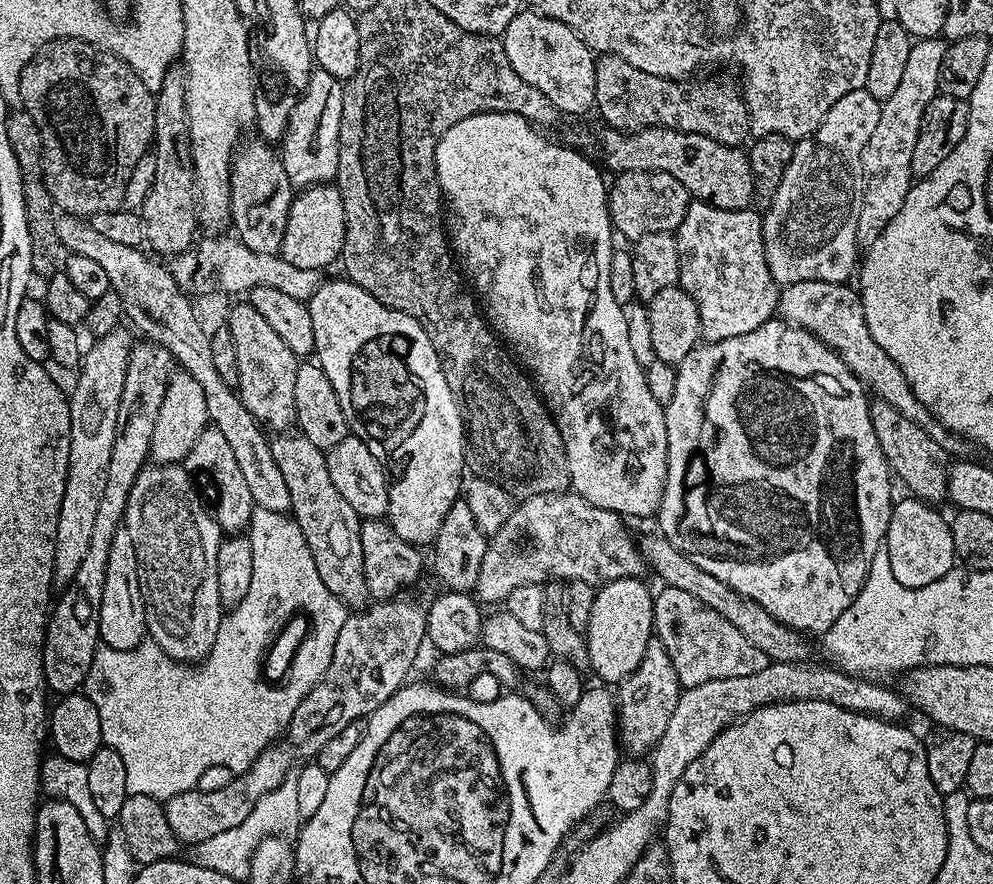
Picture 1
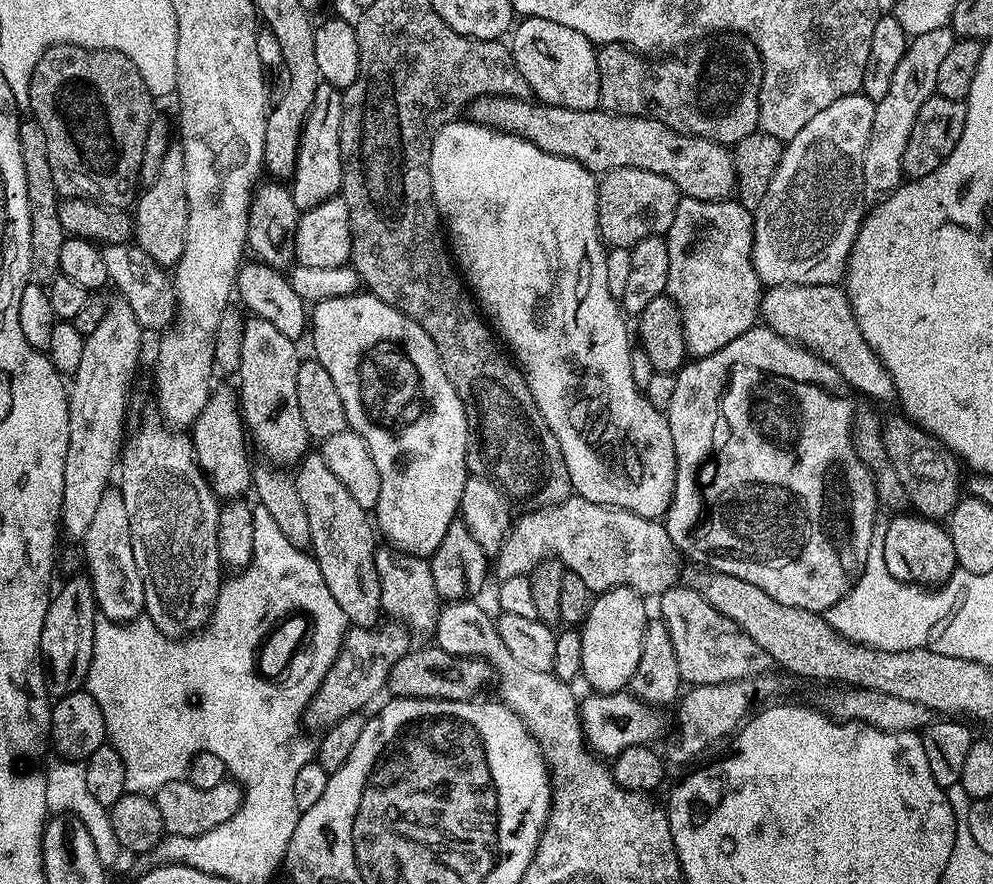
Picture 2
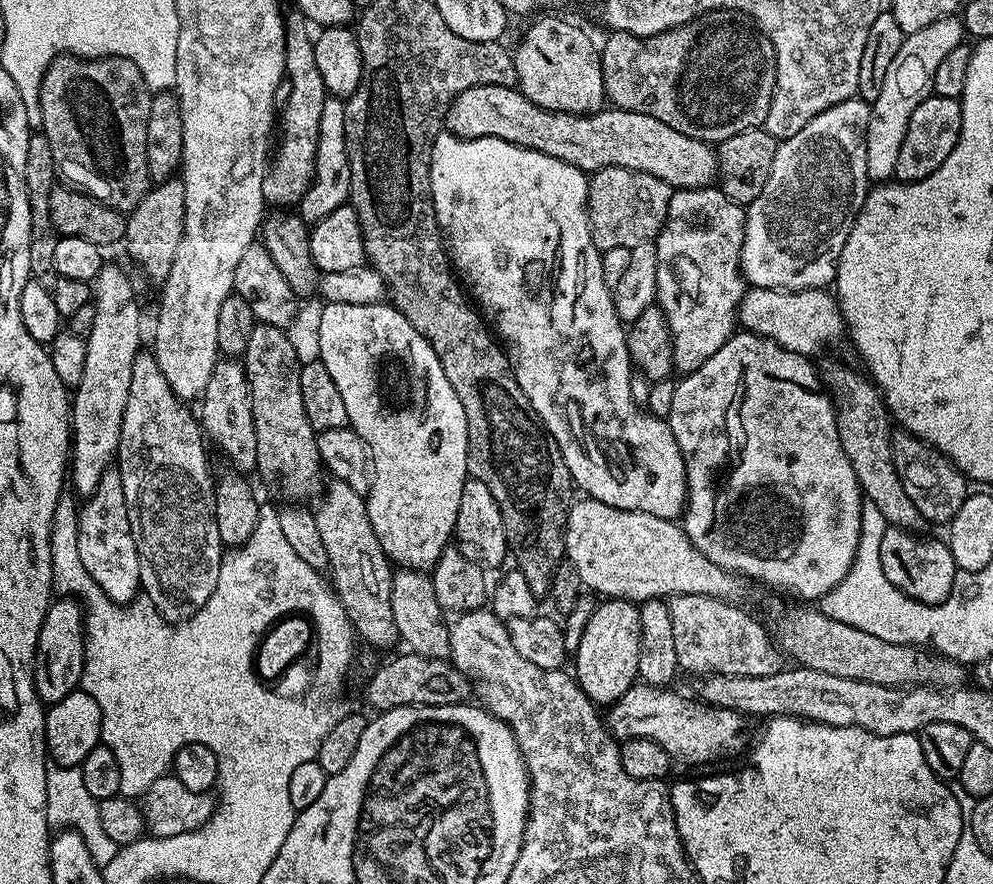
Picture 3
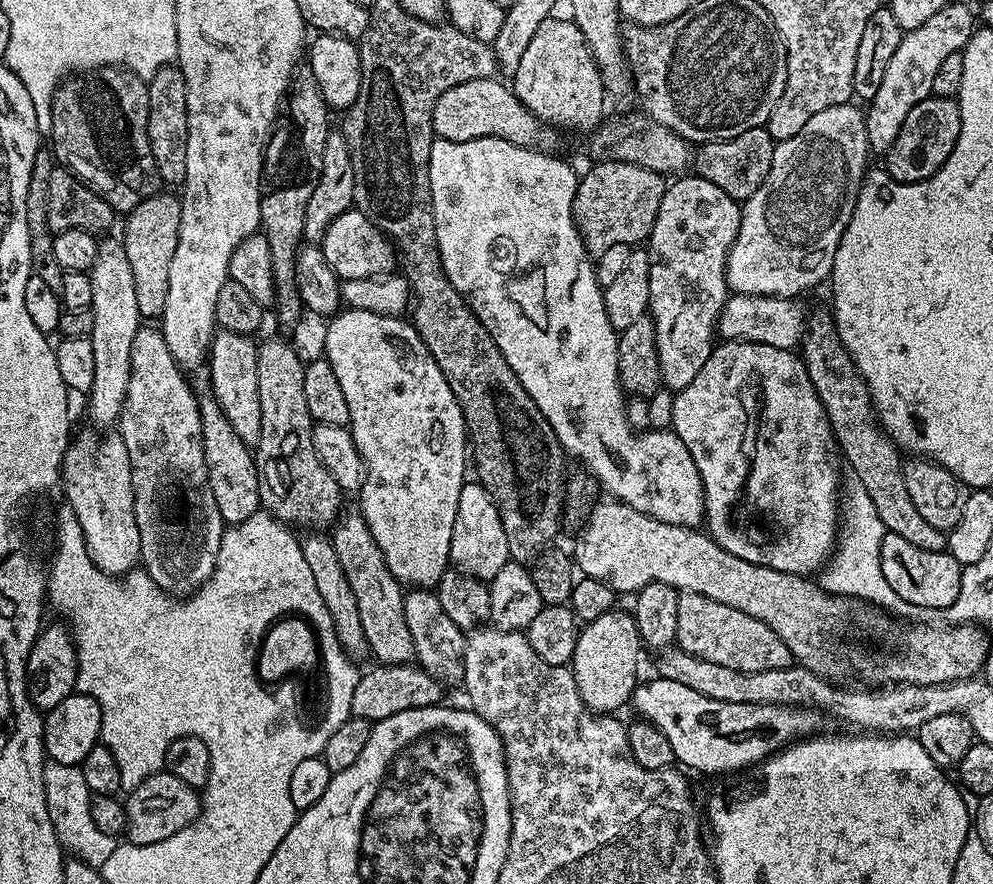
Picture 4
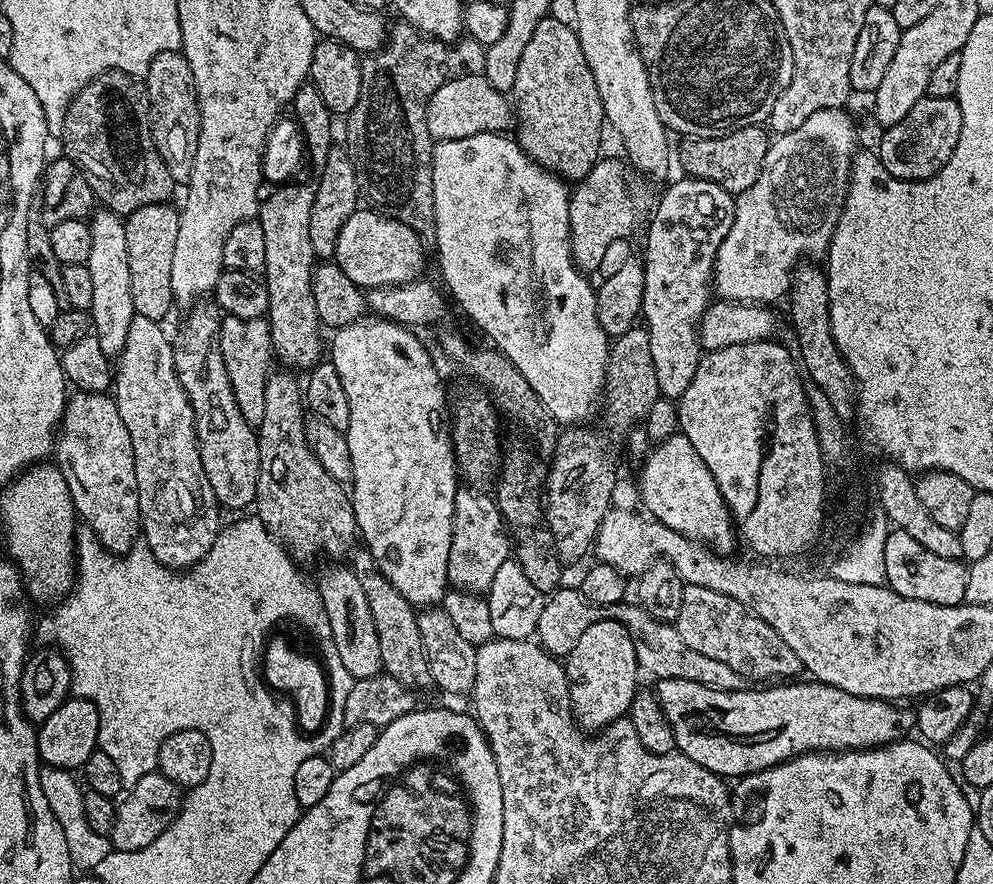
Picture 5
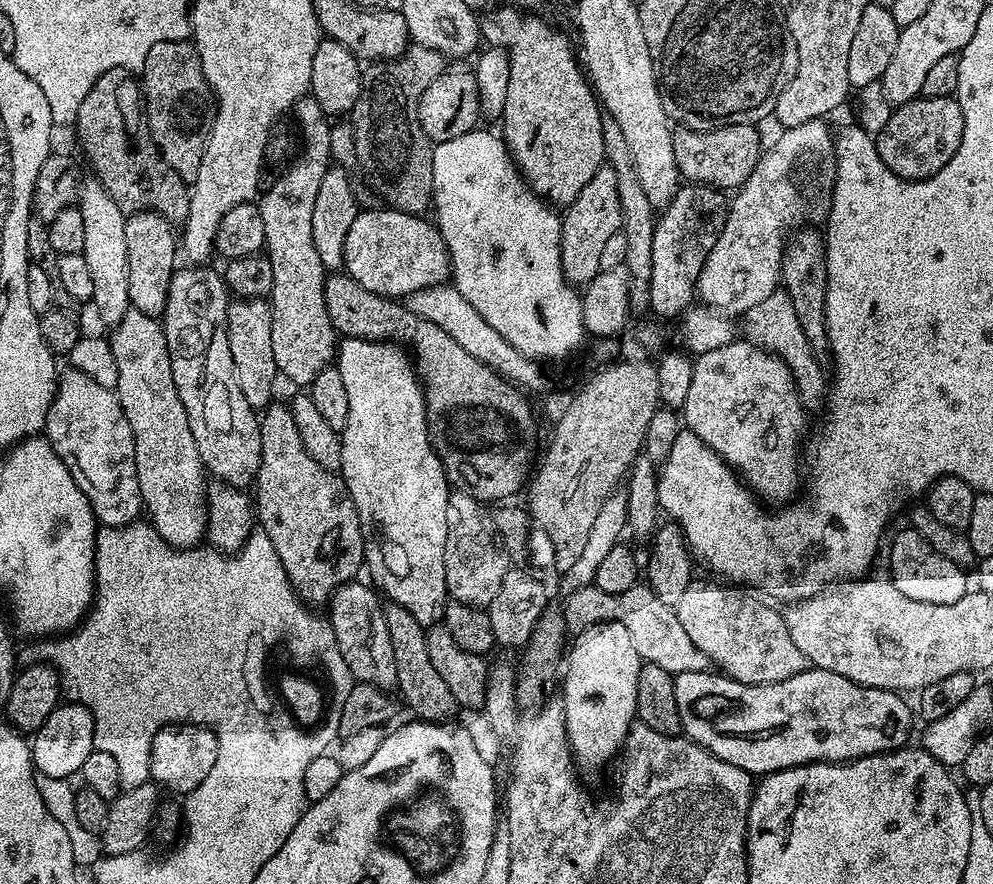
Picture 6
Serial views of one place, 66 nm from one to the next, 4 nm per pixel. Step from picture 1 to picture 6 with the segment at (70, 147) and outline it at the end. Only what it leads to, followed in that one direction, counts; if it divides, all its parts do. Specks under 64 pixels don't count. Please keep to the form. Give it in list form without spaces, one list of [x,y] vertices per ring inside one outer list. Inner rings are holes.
[[[115,68],[102,74],[86,94],[82,106],[76,112],[74,133],[80,139],[80,148],[92,167],[91,175],[100,181],[110,198],[118,202],[125,214],[134,212],[157,212],[169,220],[173,226],[183,225],[190,210],[189,185],[185,184],[175,170],[162,158],[158,146],[148,129],[148,118],[144,114],[144,94],[142,84],[133,73]]]

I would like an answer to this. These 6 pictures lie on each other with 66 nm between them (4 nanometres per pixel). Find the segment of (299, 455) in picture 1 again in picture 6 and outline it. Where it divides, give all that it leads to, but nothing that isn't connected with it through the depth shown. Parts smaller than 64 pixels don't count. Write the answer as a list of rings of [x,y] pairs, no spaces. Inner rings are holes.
[[[388,602],[384,604],[386,627],[390,629],[390,642],[394,642],[394,666],[398,692],[404,695],[413,717],[429,722],[444,722],[449,719],[452,711],[457,711],[458,705],[450,686],[442,679],[442,674],[434,670],[430,662],[430,654],[426,651],[426,628],[402,606]]]

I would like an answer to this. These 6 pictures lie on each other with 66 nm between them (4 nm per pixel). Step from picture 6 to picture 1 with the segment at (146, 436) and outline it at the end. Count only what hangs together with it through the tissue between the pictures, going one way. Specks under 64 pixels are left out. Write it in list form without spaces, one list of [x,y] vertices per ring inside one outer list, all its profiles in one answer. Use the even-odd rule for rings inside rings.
[[[149,463],[136,475],[134,486],[130,490],[130,498],[126,502],[124,511],[123,531],[130,534],[130,542],[134,542],[134,554],[138,558],[140,567],[140,585],[144,591],[144,609],[146,610],[146,629],[151,643],[159,646],[170,658],[181,662],[200,662],[208,655],[208,652],[214,646],[214,638],[218,634],[218,626],[222,619],[222,605],[218,598],[218,546],[222,539],[222,533],[216,517],[212,515],[201,491],[196,486],[195,480],[187,472],[183,463],[157,464]]]

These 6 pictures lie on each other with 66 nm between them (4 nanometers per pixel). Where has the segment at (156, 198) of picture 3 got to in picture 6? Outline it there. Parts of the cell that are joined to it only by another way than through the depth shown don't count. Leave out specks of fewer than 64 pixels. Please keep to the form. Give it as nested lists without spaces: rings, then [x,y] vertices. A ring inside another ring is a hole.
[[[134,212],[125,219],[128,303],[147,316],[163,317],[172,273],[178,267],[178,236],[174,226],[157,212]]]

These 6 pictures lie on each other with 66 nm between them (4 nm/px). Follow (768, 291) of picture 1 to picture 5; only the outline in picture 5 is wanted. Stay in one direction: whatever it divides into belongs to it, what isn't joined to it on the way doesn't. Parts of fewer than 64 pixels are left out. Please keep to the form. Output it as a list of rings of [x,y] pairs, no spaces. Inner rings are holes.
[[[683,179],[674,181],[661,194],[656,209],[653,212],[651,209],[642,255],[642,324],[650,334],[650,358],[654,358],[661,397],[677,402],[686,394],[686,386],[690,386],[694,370],[700,365],[700,319],[714,299],[712,271],[718,246],[730,234],[736,209],[733,193],[722,190],[722,186],[705,180]]]

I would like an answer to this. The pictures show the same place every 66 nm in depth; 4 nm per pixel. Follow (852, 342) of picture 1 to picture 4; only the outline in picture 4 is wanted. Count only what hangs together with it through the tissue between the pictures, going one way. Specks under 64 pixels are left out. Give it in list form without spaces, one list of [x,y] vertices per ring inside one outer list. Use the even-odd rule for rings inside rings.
[[[741,292],[729,295],[720,311],[718,336],[721,341],[745,340],[789,350],[801,347],[804,338],[806,311],[801,301],[786,296],[755,296]]]

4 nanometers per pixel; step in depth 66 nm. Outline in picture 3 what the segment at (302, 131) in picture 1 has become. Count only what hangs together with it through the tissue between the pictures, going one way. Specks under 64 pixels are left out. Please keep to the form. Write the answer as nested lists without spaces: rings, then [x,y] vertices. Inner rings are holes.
[[[329,96],[322,106],[321,118],[318,122],[318,138],[316,139],[316,161],[312,174],[312,184],[298,205],[298,215],[305,225],[311,226],[338,210],[338,206],[349,203],[350,197],[350,162],[346,154],[346,122],[344,121],[345,101],[338,96]]]

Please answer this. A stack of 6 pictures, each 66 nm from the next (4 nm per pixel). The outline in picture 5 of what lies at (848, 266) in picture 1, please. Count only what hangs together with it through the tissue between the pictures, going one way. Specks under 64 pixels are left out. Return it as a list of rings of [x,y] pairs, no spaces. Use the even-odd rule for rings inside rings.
[[[844,108],[818,110],[818,114],[806,118],[798,130],[781,132],[769,143],[762,170],[754,186],[735,197],[736,209],[730,234],[726,234],[726,238],[722,238],[722,246],[718,246],[712,271],[712,283],[717,297],[771,305],[771,300],[789,295],[792,274],[797,264],[805,258],[820,258],[827,253],[848,197],[852,159],[858,151],[856,128],[846,113]]]

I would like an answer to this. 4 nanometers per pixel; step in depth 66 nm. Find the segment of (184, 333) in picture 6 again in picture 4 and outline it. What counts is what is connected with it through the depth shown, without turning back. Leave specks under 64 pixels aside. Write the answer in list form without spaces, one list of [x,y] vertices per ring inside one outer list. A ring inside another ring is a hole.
[[[200,370],[193,376],[196,377],[191,377],[190,383],[200,401],[204,461],[210,482],[210,494],[214,494],[214,502],[218,502],[218,514],[222,514],[225,525],[241,524],[246,522],[246,518],[250,518],[250,514],[261,511],[260,491],[256,477],[256,457],[253,449],[242,443],[238,434],[234,434],[234,426],[230,426],[215,396],[209,394],[209,373]]]

